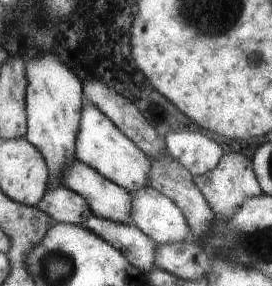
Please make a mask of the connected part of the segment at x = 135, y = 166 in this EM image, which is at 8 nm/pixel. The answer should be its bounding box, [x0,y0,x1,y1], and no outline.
[77,104,153,192]

